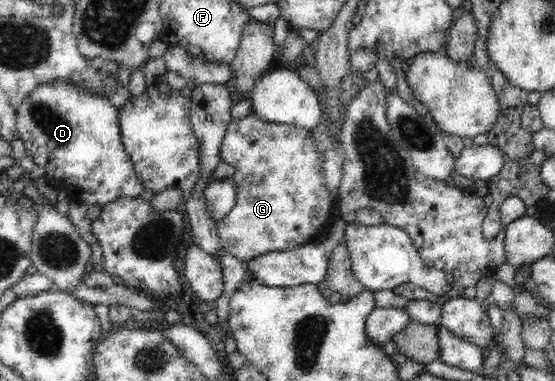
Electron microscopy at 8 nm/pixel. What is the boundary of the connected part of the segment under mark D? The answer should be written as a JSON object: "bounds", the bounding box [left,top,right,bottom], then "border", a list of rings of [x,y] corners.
{"bounds":[16,81,145,206],"border":[[[52,81],[46,85],[37,86],[26,98],[23,98],[16,110],[16,126],[19,138],[24,140],[27,157],[31,158],[35,165],[44,166],[46,169],[45,176],[50,181],[52,188],[67,189],[73,199],[82,201],[88,206],[101,205],[106,206],[110,202],[115,202],[118,198],[130,196],[134,198],[140,197],[142,191],[145,190],[140,179],[136,176],[135,167],[131,159],[124,150],[123,142],[121,141],[121,132],[119,125],[118,109],[114,107],[106,97],[90,93],[84,89],[80,89],[78,85],[72,85],[72,81]]]}

